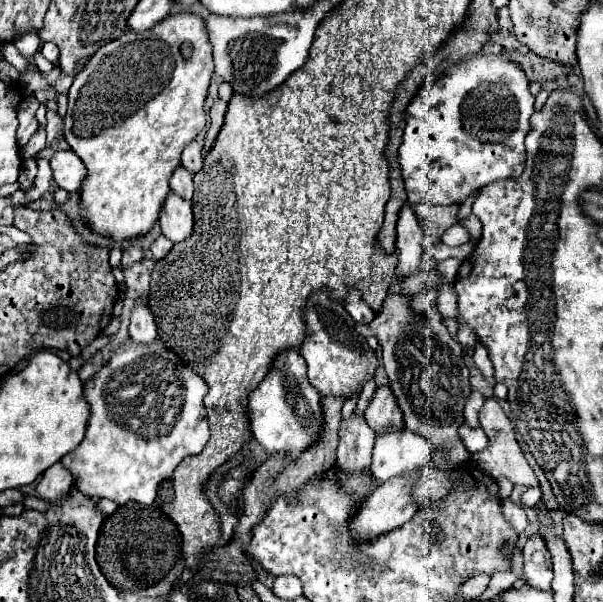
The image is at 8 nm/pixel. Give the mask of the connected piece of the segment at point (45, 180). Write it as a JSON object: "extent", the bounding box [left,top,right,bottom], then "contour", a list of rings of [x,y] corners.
{"extent":[27,160,53,200],"contour":[[[37,160],[37,166],[39,166],[39,172],[35,176],[35,182],[33,182],[33,188],[31,192],[27,194],[29,200],[39,200],[45,192],[49,192],[51,188],[51,180],[53,180],[53,172],[51,172],[51,166],[47,160]]]}

